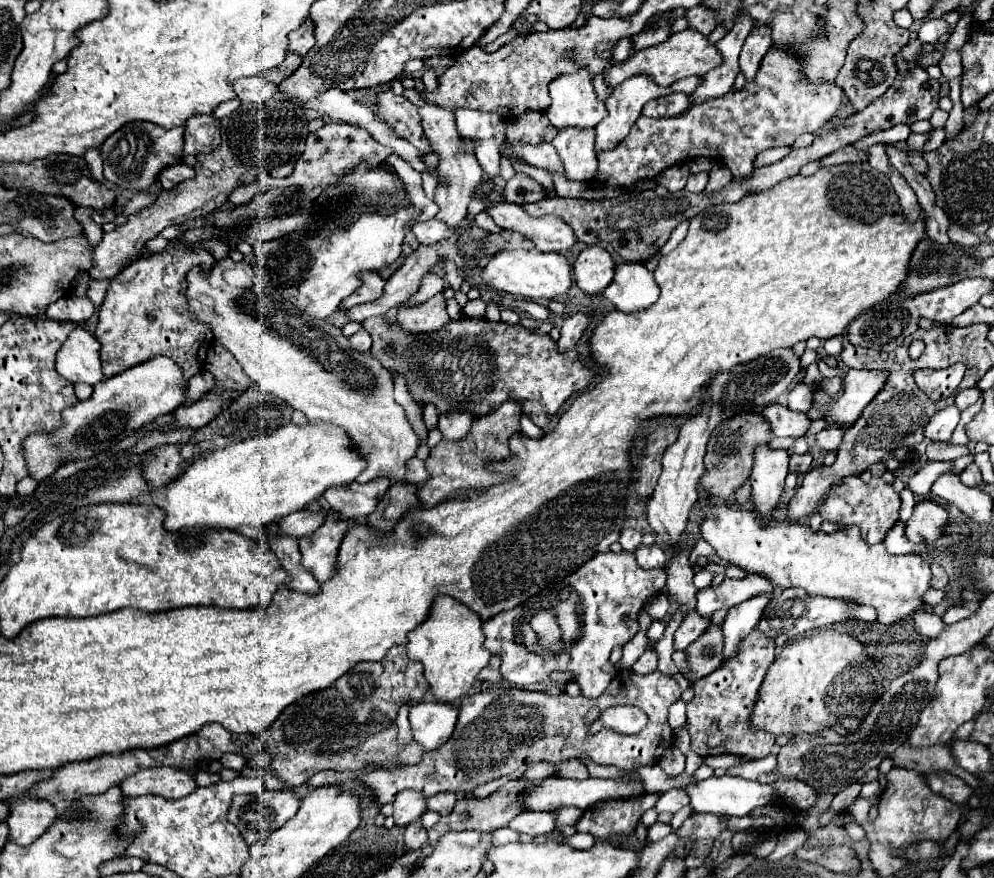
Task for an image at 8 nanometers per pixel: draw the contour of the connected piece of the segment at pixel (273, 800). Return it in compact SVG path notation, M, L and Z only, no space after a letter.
M282 788L282 790L276 790L276 792L264 790L258 796L258 800L262 800L262 804L266 804L266 808L270 808L274 812L272 822L270 822L270 832L280 828L300 808L300 796L294 790L290 790L290 788Z

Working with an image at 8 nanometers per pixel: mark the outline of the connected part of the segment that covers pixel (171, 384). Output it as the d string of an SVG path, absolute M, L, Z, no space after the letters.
M166 356L150 358L148 362L100 382L94 386L94 392L88 400L64 410L62 430L54 430L54 434L32 434L26 438L24 454L26 462L30 464L30 476L42 480L54 474L60 462L88 460L90 456L112 448L110 444L118 444L136 428L150 424L164 414L172 414L180 404L184 404L186 392L188 384L182 368Z

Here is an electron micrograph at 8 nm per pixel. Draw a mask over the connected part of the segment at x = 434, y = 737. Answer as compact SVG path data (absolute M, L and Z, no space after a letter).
M418 702L410 708L410 726L414 742L424 750L434 750L450 738L458 710L444 702Z

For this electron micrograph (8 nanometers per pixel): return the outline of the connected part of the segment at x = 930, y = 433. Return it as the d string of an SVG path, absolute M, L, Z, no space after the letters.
M952 404L940 412L934 414L934 418L930 418L928 426L926 426L926 438L930 440L950 440L954 428L960 422L960 410Z

